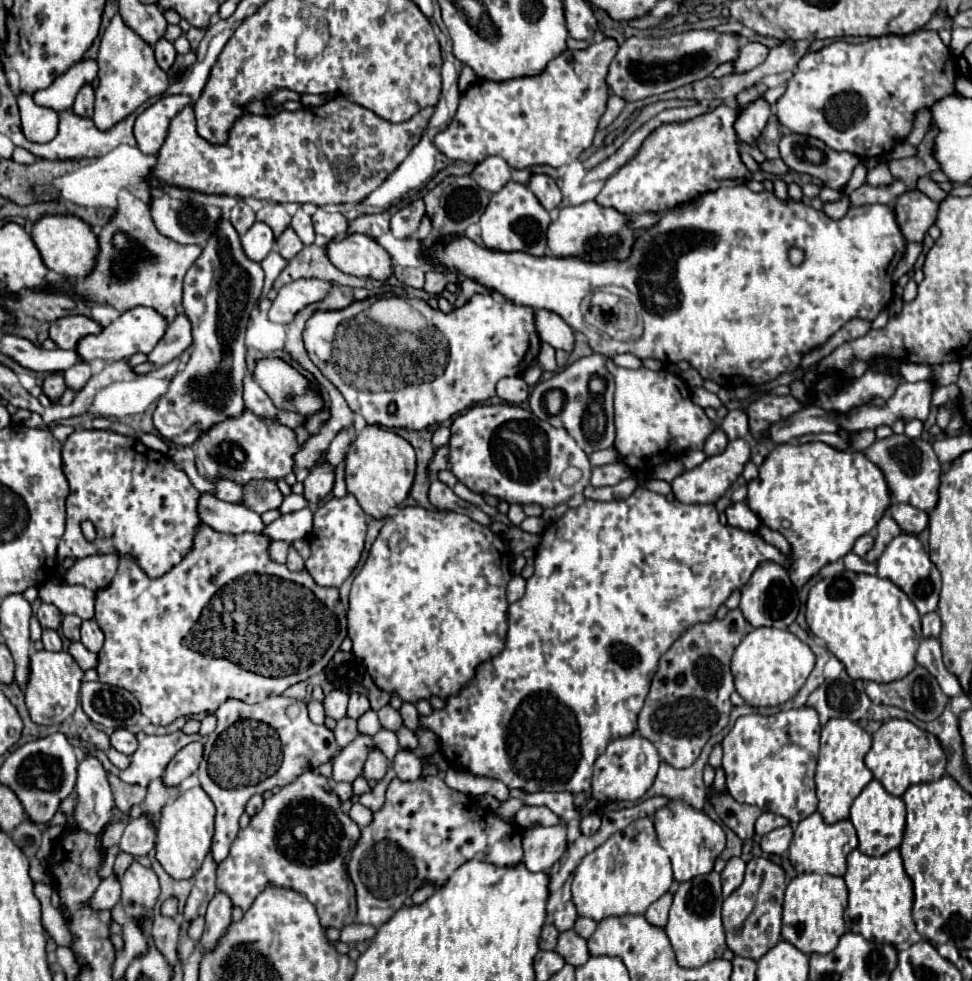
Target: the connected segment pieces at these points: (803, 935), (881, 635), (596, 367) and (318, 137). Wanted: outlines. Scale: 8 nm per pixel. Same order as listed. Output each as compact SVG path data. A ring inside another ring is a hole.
M801 873L797 875L785 891L783 905L783 939L793 943L799 951L811 953L829 953L837 947L839 937L845 933L843 911L847 907L847 887L843 877L819 875L819 873Z
M847 569L837 577L825 577L811 587L805 617L811 633L825 641L827 649L845 665L847 675L851 679L889 683L895 679L903 679L917 665L915 653L921 639L921 617L917 613L917 607L909 601L909 597L889 579L853 573Z
M591 353L587 357L581 357L577 359L575 363L567 365L565 369L561 369L559 373L555 373L551 379L545 379L545 381L539 381L531 395L529 395L529 405L531 405L531 411L549 421L549 423L557 423L561 427L567 429L567 433L577 441L577 445L589 455L597 449L607 449L607 447L613 447L613 439L615 439L615 425L613 425L613 391L615 391L615 383L613 383L613 377L611 373L605 369L605 361L609 357L601 355L601 353ZM591 375L597 375L603 379L605 383L605 389L603 393L591 393L589 391L589 381L591 381ZM549 389L559 389L563 391L565 395L565 403L563 403L563 409L557 413L557 415L549 415L547 409L545 409L545 393Z
M335 97L333 101L321 105L317 115L311 109L279 111L277 115L243 113L229 129L227 141L221 145L213 145L205 141L201 135L197 135L193 105L187 105L169 123L169 133L159 151L159 161L153 169L153 177L157 177L165 185L193 189L199 193L255 197L263 201L269 199L275 203L359 203L373 189L377 189L419 143L431 115L433 107L425 107L419 113L415 113L409 121L389 123L357 103L351 103L343 97Z

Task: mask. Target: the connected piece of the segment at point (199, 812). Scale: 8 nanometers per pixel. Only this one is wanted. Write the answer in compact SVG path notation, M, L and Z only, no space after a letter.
M193 787L161 807L155 841L157 861L173 879L191 879L193 873L201 867L205 855L211 849L213 819L215 819L215 805L201 787Z

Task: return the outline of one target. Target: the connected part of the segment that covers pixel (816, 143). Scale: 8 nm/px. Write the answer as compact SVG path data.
M799 133L783 135L779 141L779 151L781 151L781 159L785 161L785 165L791 171L817 177L831 189L843 189L849 183L855 165L859 163L859 157L853 157L851 153L837 153L837 151L829 149L823 141L809 137L809 135L799 135Z

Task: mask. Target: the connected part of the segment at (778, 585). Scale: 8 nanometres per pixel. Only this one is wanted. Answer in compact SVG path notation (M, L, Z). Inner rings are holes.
M765 561L765 565L759 565L753 577L741 587L741 603L739 609L743 611L745 619L753 627L777 627L787 629L797 613L799 613L799 595L789 579L789 571L783 565Z

